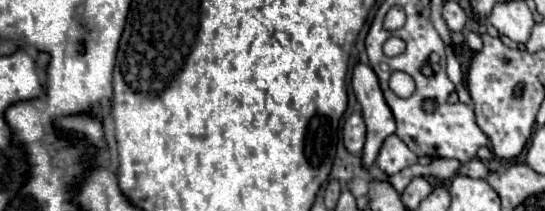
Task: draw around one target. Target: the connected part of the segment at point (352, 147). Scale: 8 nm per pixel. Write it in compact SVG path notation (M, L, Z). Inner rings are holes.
M360 113L350 115L344 121L344 147L352 153L352 155L360 155L362 147L364 147L364 137L366 137L366 125Z

